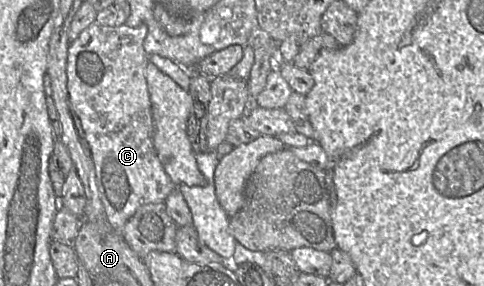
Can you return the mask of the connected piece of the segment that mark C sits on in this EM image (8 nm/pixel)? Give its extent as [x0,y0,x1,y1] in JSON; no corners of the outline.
[67,21,177,237]

